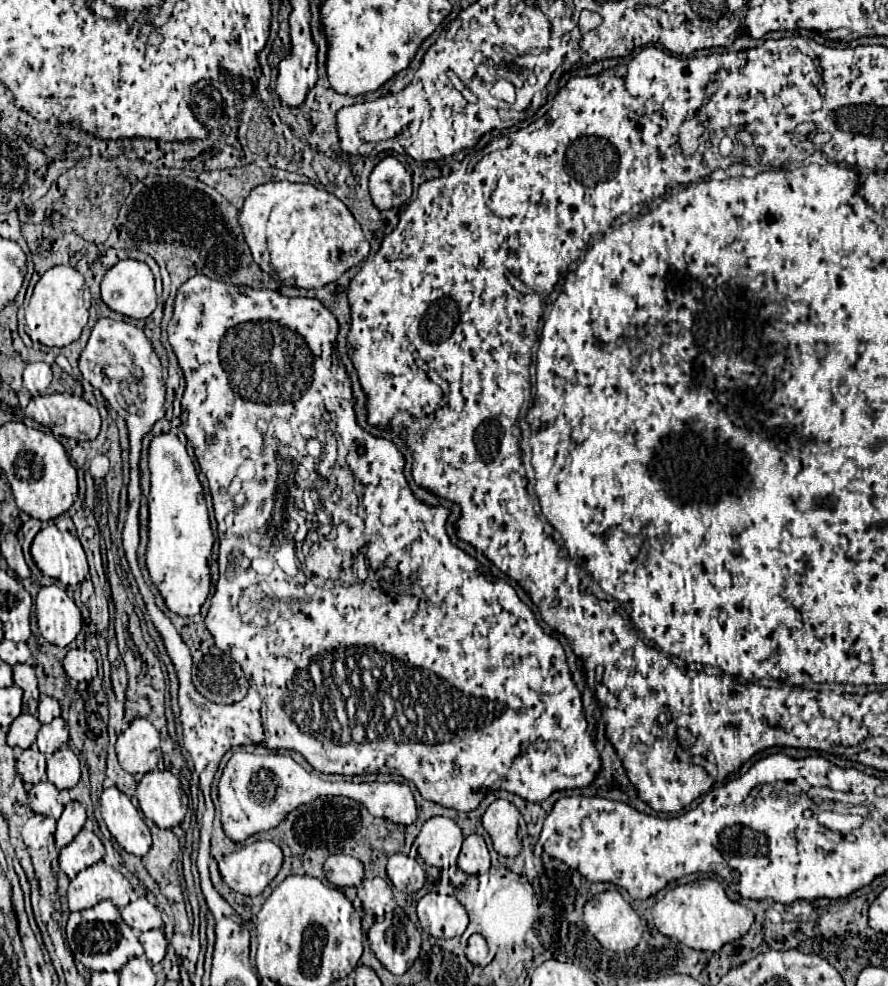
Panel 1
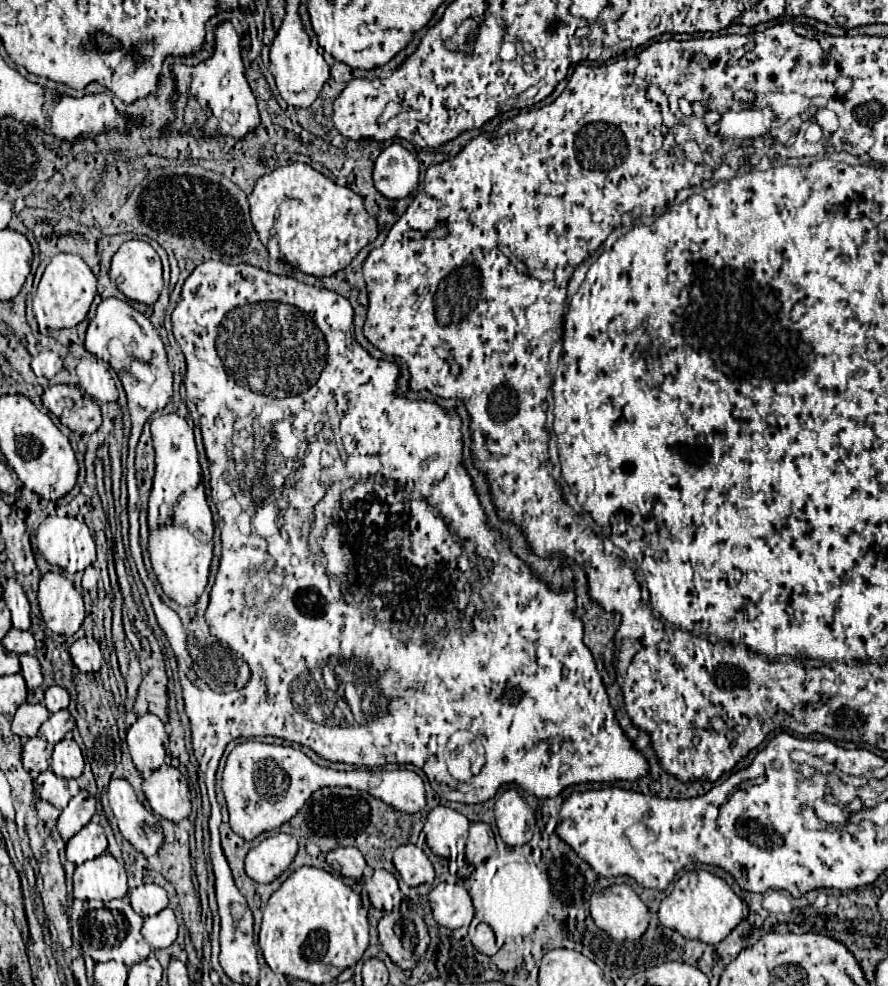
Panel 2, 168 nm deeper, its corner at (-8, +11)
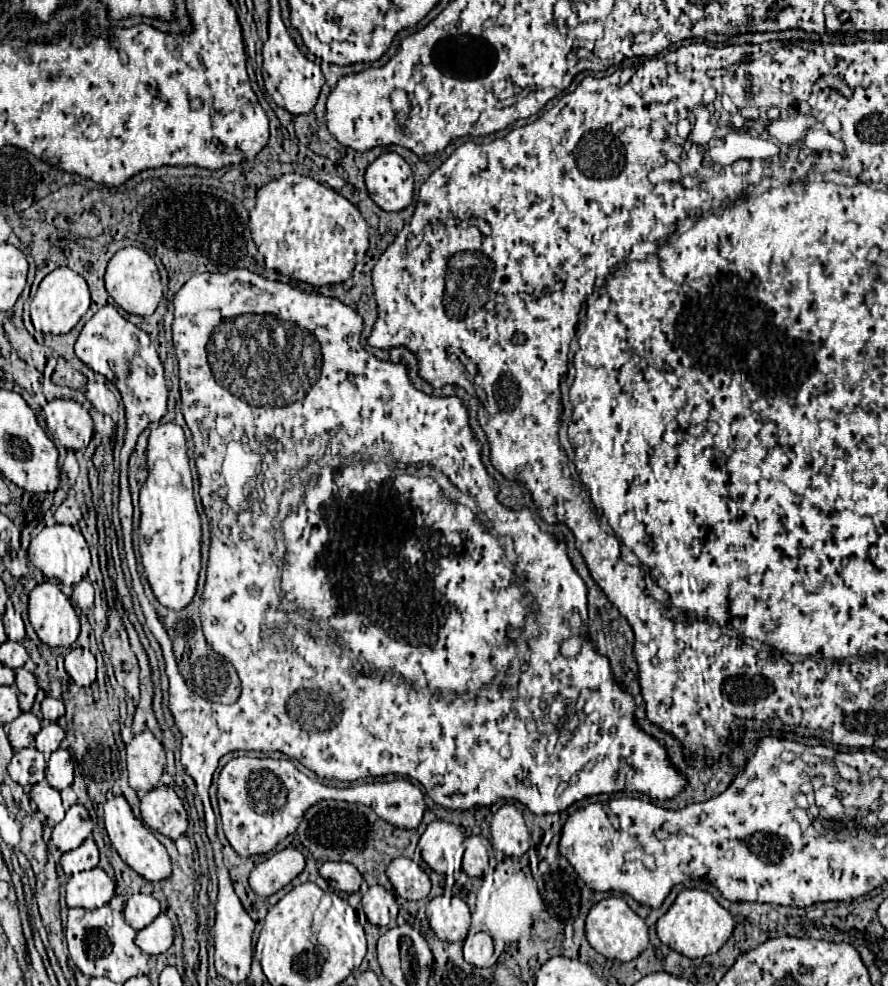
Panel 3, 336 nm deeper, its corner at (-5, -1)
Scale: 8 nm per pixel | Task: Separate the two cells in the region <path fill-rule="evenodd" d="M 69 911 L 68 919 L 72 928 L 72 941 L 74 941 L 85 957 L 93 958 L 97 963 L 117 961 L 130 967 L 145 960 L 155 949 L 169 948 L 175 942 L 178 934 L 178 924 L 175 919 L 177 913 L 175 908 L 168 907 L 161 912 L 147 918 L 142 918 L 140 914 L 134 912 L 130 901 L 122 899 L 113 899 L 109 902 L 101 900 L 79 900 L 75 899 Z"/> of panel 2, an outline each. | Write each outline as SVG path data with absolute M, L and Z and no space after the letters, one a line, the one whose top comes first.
M75 899L69 911L68 919L72 928L72 941L74 941L85 957L93 958L97 963L109 962L109 960L117 961L130 967L145 960L150 953L153 952L151 946L141 935L141 927L143 927L144 918L140 914L134 912L130 901L122 899L113 899L109 902L101 900L79 900Z
M168 907L144 919L141 935L152 950L169 948L177 939L176 913L175 908Z

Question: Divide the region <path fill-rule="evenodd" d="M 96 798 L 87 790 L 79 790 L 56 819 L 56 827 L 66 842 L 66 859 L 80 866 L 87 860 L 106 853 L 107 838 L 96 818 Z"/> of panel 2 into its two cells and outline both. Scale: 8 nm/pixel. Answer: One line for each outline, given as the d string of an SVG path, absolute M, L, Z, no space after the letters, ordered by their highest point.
M79 790L72 796L67 807L62 809L61 815L56 819L56 827L64 842L68 842L75 834L85 827L88 822L96 818L96 798L87 790Z
M92 820L75 834L66 844L66 859L80 866L87 860L93 860L97 856L106 853L107 838L98 820Z

